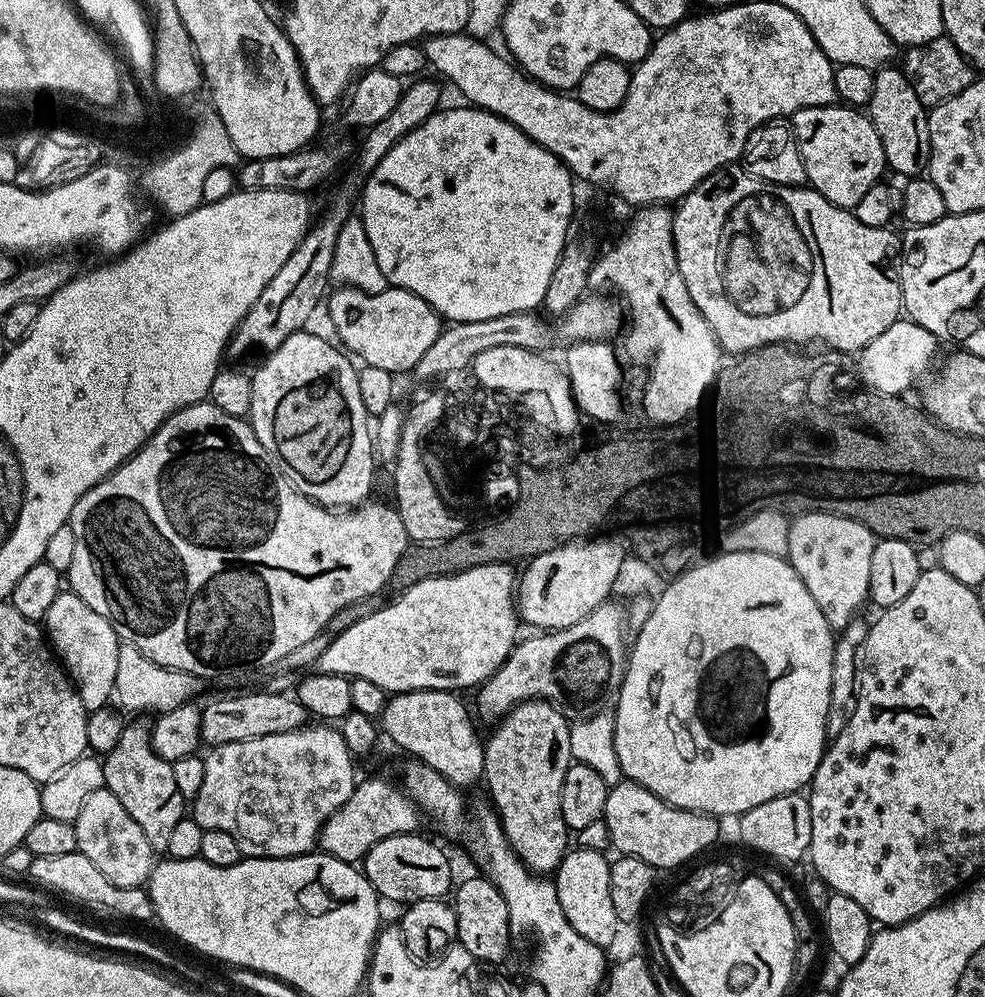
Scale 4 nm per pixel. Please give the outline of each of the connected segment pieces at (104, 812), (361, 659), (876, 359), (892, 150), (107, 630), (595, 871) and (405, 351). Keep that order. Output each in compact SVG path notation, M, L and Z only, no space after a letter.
M99 788L86 798L78 818L74 821L78 834L76 851L86 854L95 869L114 886L123 888L139 888L152 873L154 853L150 842L146 842L146 834L130 814L126 814L126 806L114 798L109 788Z
M508 562L489 563L418 581L403 589L393 604L354 621L336 637L333 635L326 650L322 650L317 658L315 667L326 674L374 682L374 686L389 694L412 692L416 688L451 692L483 685L507 662L508 655L518 643L515 598L518 576L515 571L512 573L512 568Z
M901 318L894 322L894 326L890 326L890 330L882 330L882 334L878 334L878 338L874 338L874 342L867 344L864 351L859 353L860 376L868 383L865 385L871 391L881 392L887 396L900 396L924 371L927 373L933 367L932 359L936 356L936 347L938 341L930 334L930 330L918 326L913 320Z
M885 66L874 75L874 94L866 105L866 115L872 120L878 138L882 138L884 163L903 178L916 178L928 167L930 158L930 126L928 125L929 109L914 94L908 75L899 67Z
M62 590L50 610L46 610L42 621L47 643L56 653L69 680L76 685L76 692L82 698L82 706L88 713L105 707L117 691L118 650L121 639L116 635L114 626L98 610L90 610L82 598L78 598L71 590Z
M576 846L562 858L559 868L555 871L554 883L558 902L562 906L562 914L586 938L586 942L594 942L600 948L608 950L616 940L618 921L614 914L614 902L608 897L608 865L607 855L586 850Z
M347 286L335 290L337 292L332 297L329 295L326 300L328 320L336 331L335 339L353 357L361 356L364 364L382 366L382 370L393 374L411 373L418 358L430 350L434 338L438 338L442 330L442 317L422 298L418 298L418 294L410 294L391 286L385 287L378 294Z

